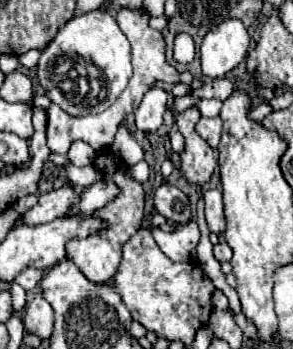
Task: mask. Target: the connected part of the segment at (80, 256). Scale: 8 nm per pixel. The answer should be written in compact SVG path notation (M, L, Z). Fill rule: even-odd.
M103 148L103 150L97 152L97 156L93 158L93 166L103 176L111 176L111 180L115 180L115 184L119 184L119 196L115 196L115 200L111 200L111 204L105 204L103 208L99 208L91 214L91 216L99 216L101 220L105 220L107 228L103 228L103 232L87 236L87 238L69 240L67 242L67 258L73 260L77 264L77 268L91 282L109 282L115 276L117 266L121 262L121 246L141 228L145 194L143 194L143 186L135 178L125 174L125 168L121 166L121 160L109 148Z

